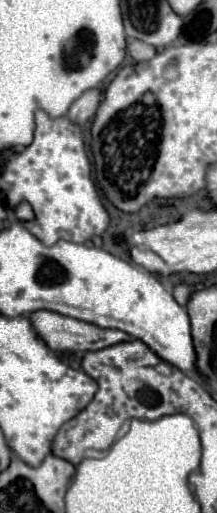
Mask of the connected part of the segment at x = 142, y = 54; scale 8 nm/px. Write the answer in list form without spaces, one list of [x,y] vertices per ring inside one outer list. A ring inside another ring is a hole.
[[[129,39],[127,43],[127,53],[133,57],[133,61],[149,61],[157,49],[153,45],[147,45],[143,41],[135,41],[135,39]]]

